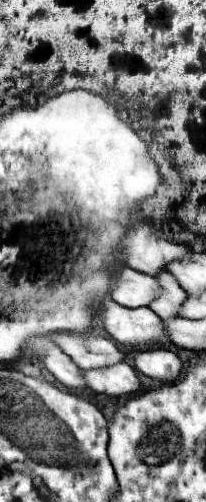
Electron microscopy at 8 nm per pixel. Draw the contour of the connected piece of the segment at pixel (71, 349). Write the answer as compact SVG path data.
M53 333L49 335L81 369L103 369L125 361L125 353L111 339L83 333Z

